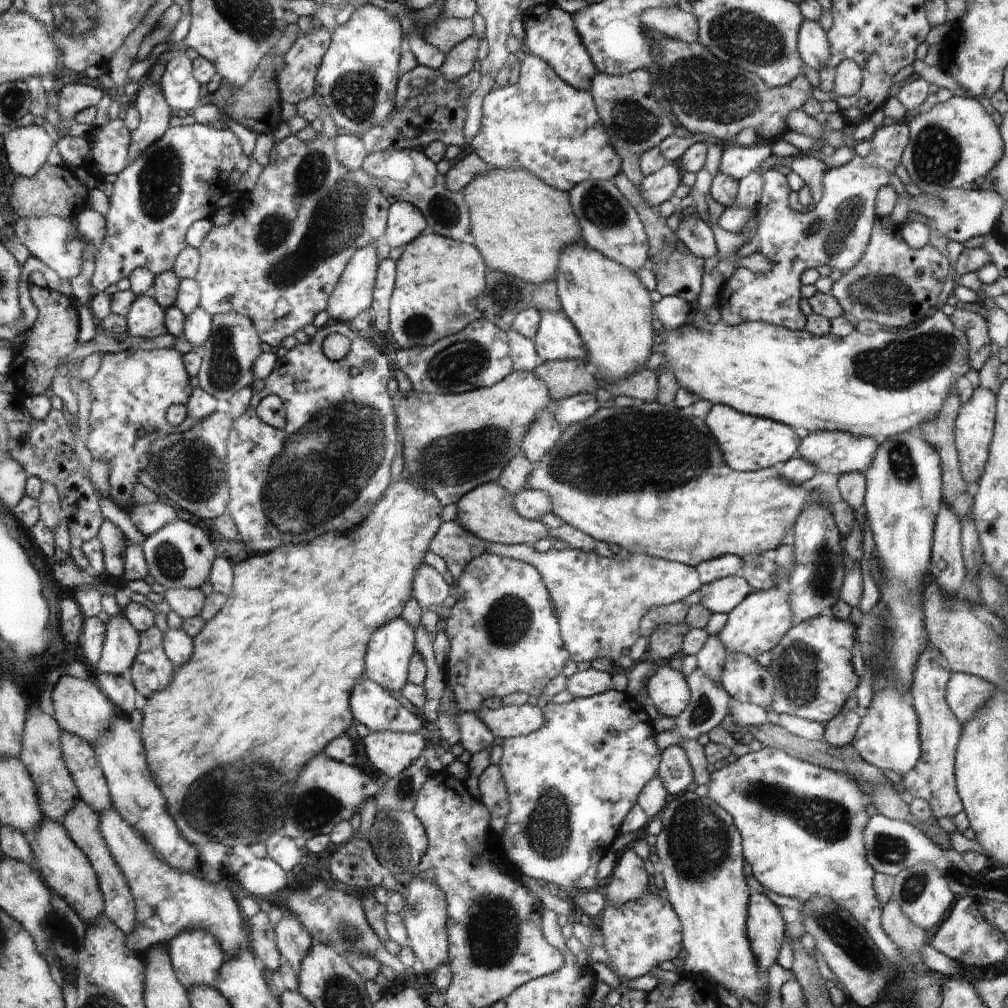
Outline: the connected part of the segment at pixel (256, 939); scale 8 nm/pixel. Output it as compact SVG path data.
M260 909L249 918L249 927L251 928L250 951L259 956L271 971L278 972L282 956L277 947L274 924L268 919L267 912Z

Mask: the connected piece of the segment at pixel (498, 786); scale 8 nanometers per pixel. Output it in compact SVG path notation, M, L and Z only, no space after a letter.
M488 765L479 776L479 789L483 804L491 810L492 828L499 838L510 810L509 796L499 765Z

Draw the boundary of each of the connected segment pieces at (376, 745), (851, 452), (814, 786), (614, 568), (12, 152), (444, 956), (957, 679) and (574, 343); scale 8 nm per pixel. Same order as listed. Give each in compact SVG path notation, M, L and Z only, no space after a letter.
M374 731L363 741L369 760L389 777L402 774L426 748L426 741L420 733Z
M814 431L802 437L798 446L798 454L806 462L815 465L818 473L844 474L852 471L863 473L870 466L875 450L878 448L877 440L869 436L854 436L842 431Z
M761 747L757 752L746 753L732 764L716 770L707 785L708 797L731 813L736 828L743 833L744 856L764 888L788 898L793 896L802 903L812 897L828 897L850 912L891 963L901 962L903 954L899 945L882 927L883 907L874 887L876 872L867 860L863 840L863 832L870 822L866 814L869 794L848 773L797 759L780 749Z
M486 541L485 552L493 555L516 558L516 560L535 565L552 595L554 612L560 624L560 636L572 655L574 662L606 659L616 664L624 650L628 650L641 636L639 624L652 607L663 606L683 601L688 595L699 591L702 579L697 567L676 561L667 561L642 553L624 553L616 558L602 557L596 551L583 551L567 548L558 551L554 548L539 553L534 546L522 544L512 546L502 542Z
M43 125L16 127L4 138L10 166L17 175L25 177L36 176L59 144Z
M416 876L409 882L407 894L402 915L409 936L408 946L421 960L422 970L432 975L449 960L450 937L447 935L446 893L432 879Z
M951 673L947 684L947 703L962 725L975 719L982 708L986 707L997 688L983 677L968 673Z
M561 308L541 315L533 341L537 355L544 361L587 361L588 351L583 337Z

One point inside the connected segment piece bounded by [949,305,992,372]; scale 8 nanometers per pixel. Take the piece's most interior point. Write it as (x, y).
(977, 329)

